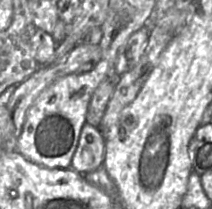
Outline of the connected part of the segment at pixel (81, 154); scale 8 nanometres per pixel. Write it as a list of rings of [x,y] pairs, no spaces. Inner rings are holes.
[[[85,123],[70,168],[85,175],[103,165],[104,155],[105,139],[99,128]]]

